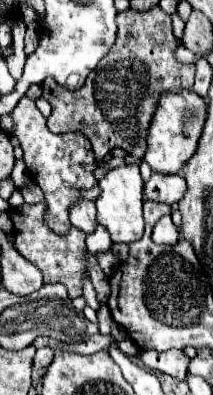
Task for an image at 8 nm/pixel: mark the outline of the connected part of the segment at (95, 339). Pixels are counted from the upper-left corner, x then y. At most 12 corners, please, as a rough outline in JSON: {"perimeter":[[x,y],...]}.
{"perimeter":[[96,333],[82,345],[64,345],[60,349],[92,355],[115,342],[112,335]]}

